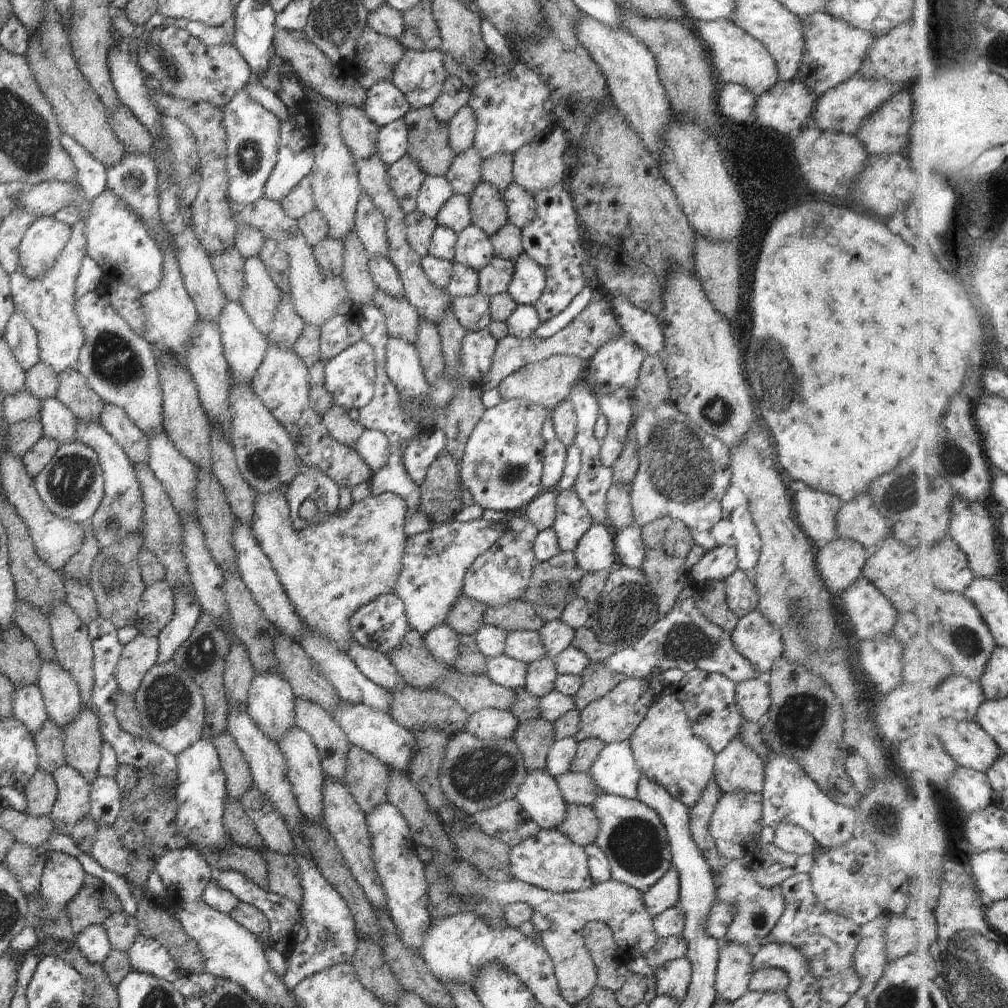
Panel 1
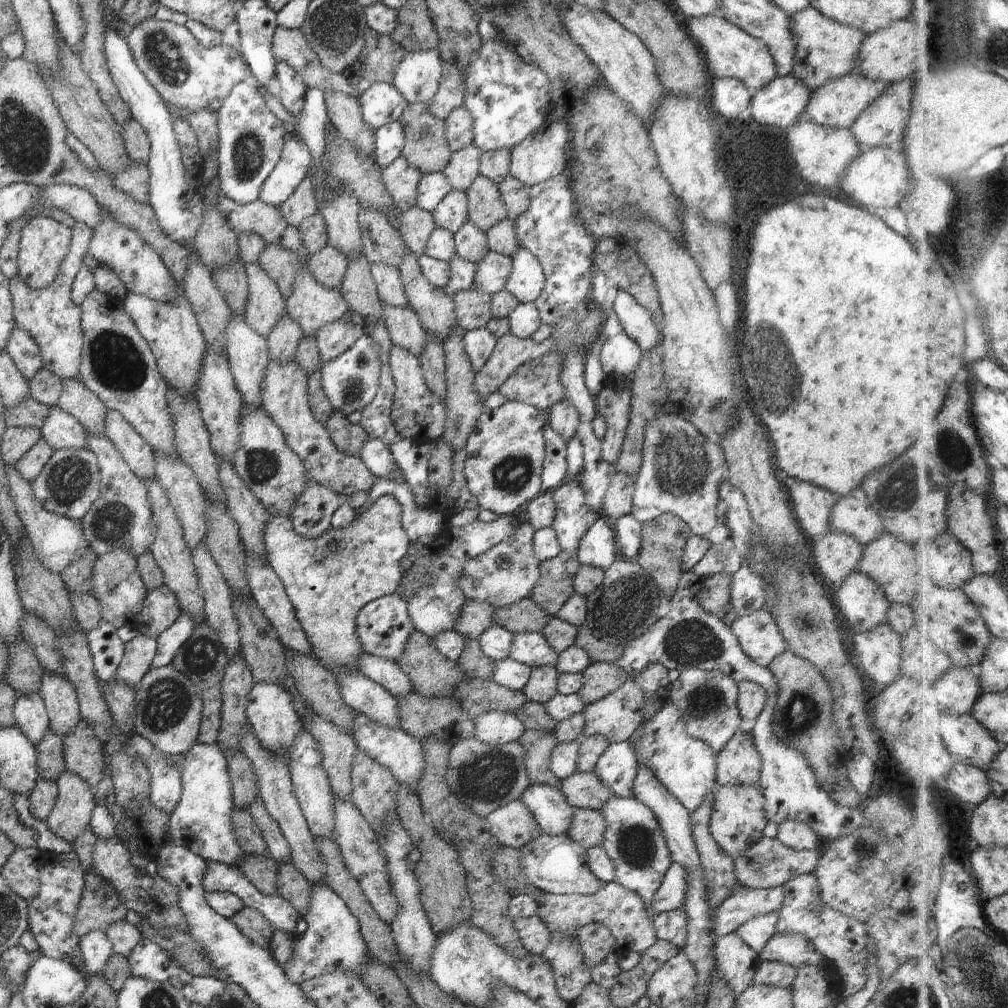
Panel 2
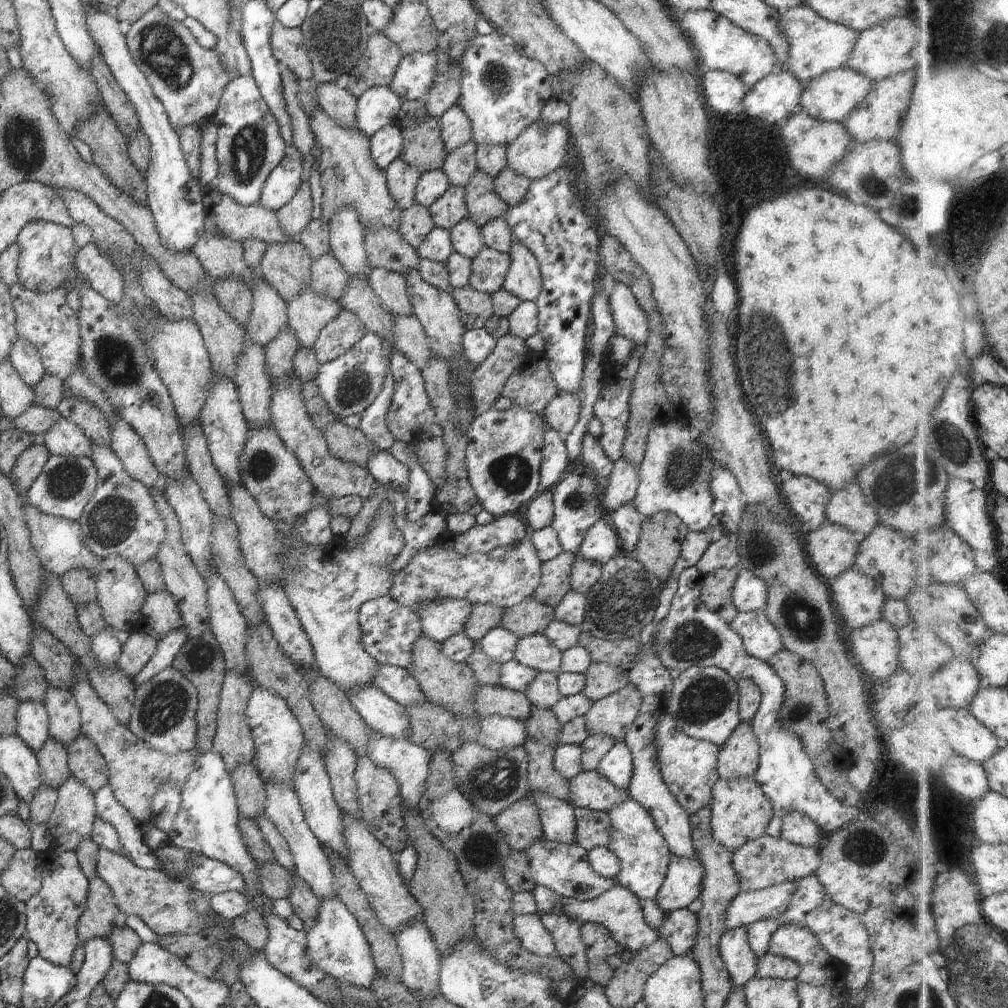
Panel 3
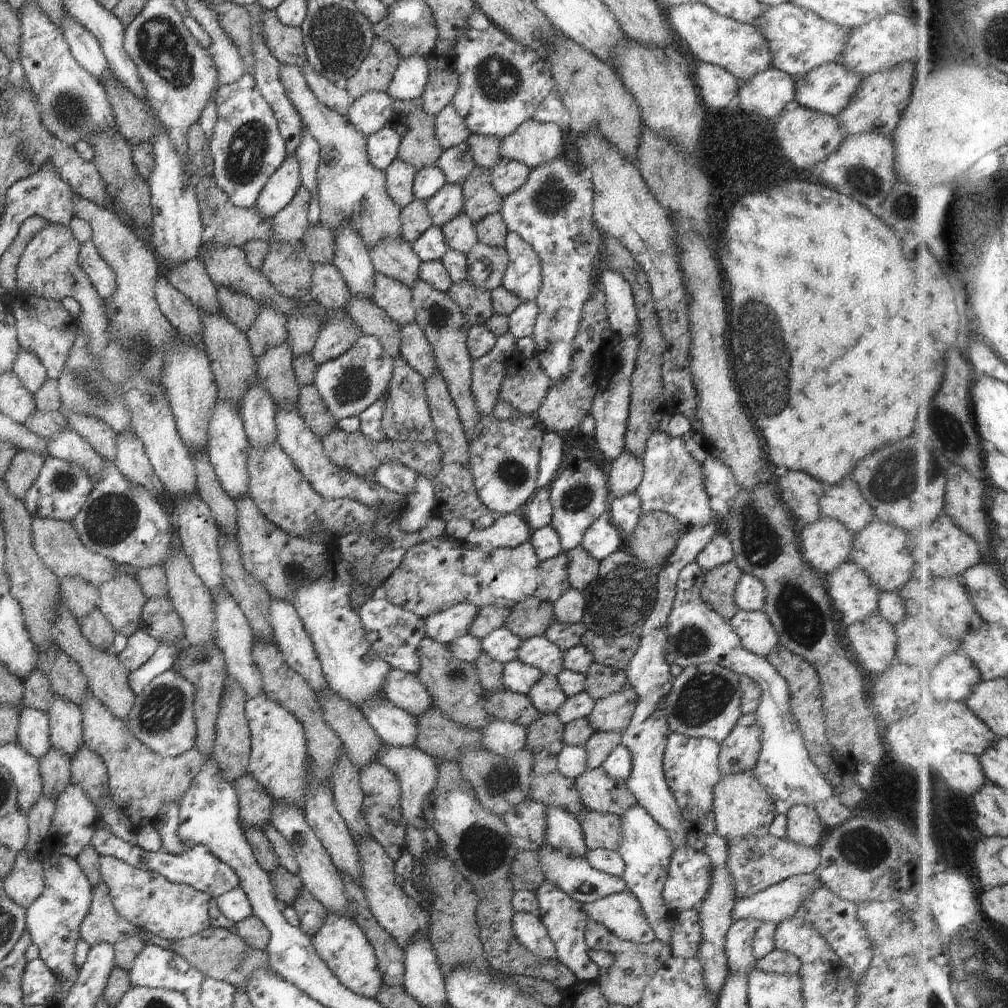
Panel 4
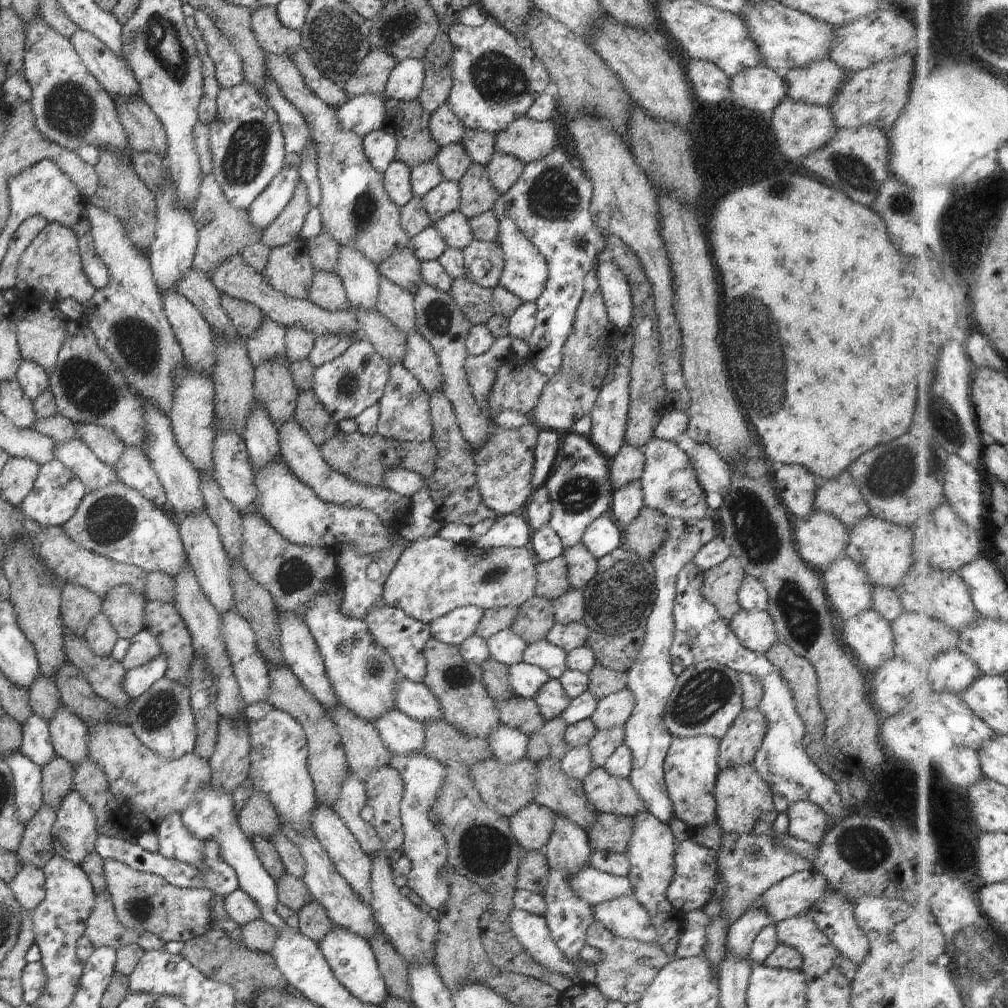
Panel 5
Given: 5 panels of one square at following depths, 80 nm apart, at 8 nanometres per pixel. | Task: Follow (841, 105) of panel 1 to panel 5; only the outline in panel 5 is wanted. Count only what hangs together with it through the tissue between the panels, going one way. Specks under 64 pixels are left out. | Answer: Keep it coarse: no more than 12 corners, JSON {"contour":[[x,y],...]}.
{"contour":[[824,58],[782,73],[788,98],[829,108],[845,69]]}

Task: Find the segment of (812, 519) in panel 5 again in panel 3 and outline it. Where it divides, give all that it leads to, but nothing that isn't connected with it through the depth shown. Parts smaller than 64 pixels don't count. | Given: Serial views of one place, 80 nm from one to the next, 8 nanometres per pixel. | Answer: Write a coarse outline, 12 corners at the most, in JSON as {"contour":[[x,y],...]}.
{"contour":[[826,522],[805,555],[826,582],[855,566],[860,538]]}

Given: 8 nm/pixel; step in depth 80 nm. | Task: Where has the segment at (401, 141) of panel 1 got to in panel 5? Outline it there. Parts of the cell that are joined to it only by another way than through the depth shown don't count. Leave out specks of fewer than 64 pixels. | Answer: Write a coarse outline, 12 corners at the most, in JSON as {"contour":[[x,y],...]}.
{"contour":[[384,127],[362,137],[370,165],[386,172],[396,136]]}

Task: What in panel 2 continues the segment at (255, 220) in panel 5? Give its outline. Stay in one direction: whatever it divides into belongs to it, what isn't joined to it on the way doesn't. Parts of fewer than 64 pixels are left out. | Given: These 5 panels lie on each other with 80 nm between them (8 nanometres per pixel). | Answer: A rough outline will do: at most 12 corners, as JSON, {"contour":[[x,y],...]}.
{"contour":[[285,126],[259,200],[280,207],[308,177],[310,150]]}

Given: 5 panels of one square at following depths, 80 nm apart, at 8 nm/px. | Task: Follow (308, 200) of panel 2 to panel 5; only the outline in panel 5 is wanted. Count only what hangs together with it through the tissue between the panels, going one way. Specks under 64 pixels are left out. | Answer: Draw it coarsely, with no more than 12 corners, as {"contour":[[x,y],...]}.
{"contour":[[300,181],[288,206],[264,229],[268,249],[298,239],[310,208]]}

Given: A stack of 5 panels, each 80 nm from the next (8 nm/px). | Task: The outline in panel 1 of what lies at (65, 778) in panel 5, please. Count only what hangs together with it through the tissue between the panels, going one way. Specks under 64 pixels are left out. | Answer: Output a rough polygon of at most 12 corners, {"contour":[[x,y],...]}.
{"contour":[[50,718],[33,735],[38,769],[65,765],[62,727]]}

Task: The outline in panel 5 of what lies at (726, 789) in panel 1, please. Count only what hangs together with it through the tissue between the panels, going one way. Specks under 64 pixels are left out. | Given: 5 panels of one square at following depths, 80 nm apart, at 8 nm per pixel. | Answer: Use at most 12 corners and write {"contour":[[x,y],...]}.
{"contour":[[743,710],[719,741],[719,770],[753,764],[768,730]]}

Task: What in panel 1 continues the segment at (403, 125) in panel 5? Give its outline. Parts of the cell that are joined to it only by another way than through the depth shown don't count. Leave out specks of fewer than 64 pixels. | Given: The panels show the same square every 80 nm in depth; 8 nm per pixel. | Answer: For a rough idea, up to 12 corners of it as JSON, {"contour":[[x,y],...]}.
{"contour":[[431,107],[411,108],[407,156],[445,177],[456,156],[447,124]]}

